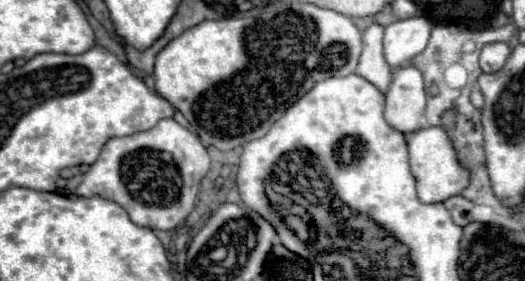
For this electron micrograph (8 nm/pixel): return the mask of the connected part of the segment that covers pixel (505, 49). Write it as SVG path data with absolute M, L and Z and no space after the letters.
M491 43L485 45L479 57L479 65L483 73L495 73L499 69L503 69L503 61L507 61L507 53L509 53L509 45L507 43Z

